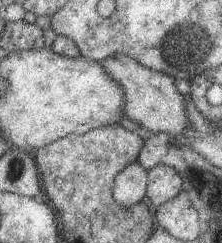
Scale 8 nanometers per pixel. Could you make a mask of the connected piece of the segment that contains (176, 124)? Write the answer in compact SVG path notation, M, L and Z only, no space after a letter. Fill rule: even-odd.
M121 53L109 56L101 63L106 73L124 90L124 115L139 126L152 133L165 133L173 137L180 136L192 127L186 113L186 99L169 75L145 68Z

